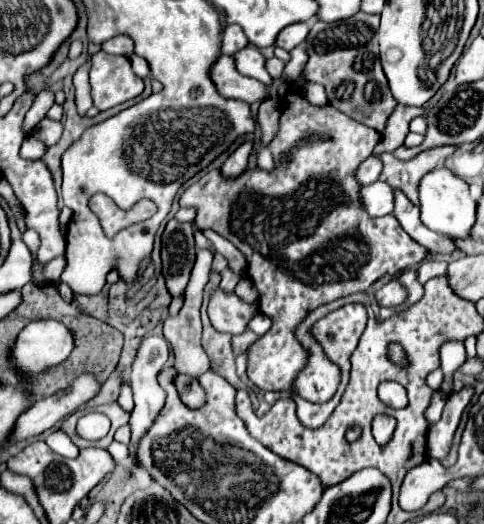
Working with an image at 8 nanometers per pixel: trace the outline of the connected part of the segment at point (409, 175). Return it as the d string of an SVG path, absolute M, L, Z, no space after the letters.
M438 146L420 152L416 158L402 162L396 160L392 154L380 154L380 160L384 164L380 180L388 182L394 188L400 188L412 204L418 204L418 184L422 176L432 172L438 164L442 164L448 156L452 156L456 146Z

